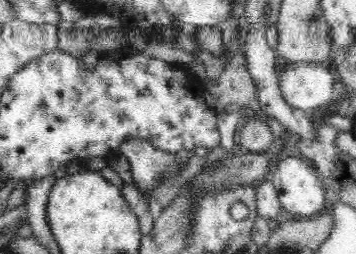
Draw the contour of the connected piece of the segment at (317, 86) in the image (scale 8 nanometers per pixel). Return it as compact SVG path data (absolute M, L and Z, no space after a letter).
M319 62L288 63L279 76L285 102L306 112L332 101L333 83L335 79L329 67Z

